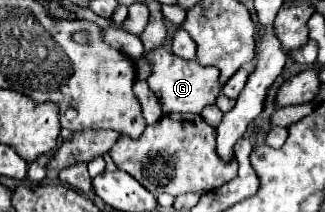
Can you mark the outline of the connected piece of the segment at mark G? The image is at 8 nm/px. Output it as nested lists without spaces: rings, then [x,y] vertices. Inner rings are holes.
[[[160,47],[146,55],[152,63],[152,75],[146,79],[150,89],[158,95],[164,113],[202,113],[204,107],[214,105],[218,95],[222,93],[222,85],[218,81],[220,71],[216,67],[202,67],[198,61],[178,59],[174,53]]]

